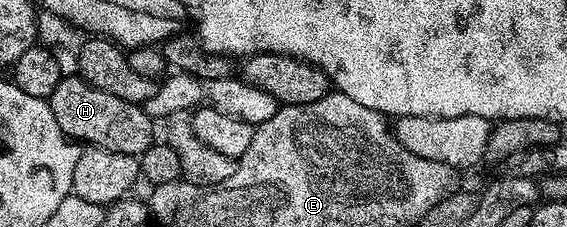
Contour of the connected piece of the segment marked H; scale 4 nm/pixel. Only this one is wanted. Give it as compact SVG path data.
M79 74L62 78L48 102L52 117L56 117L56 125L60 125L67 139L79 144L140 157L156 142L156 123L146 114L145 106L112 97L112 93L96 89Z

